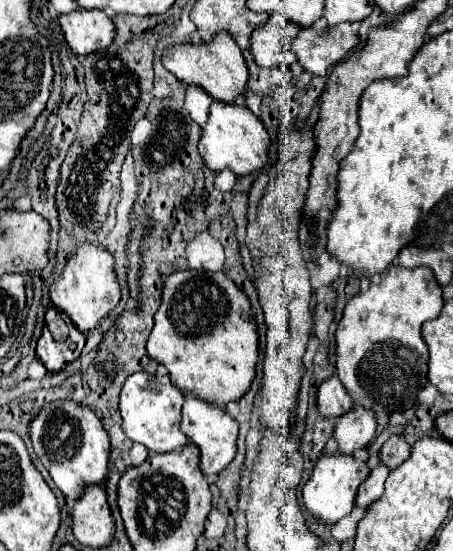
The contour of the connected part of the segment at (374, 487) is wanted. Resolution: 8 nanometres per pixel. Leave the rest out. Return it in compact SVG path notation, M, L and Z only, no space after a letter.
M378 462L378 466L374 470L370 470L370 476L364 480L364 484L360 484L358 488L358 496L356 496L356 504L360 508L368 508L374 500L378 500L384 494L384 482L388 478L388 468Z

